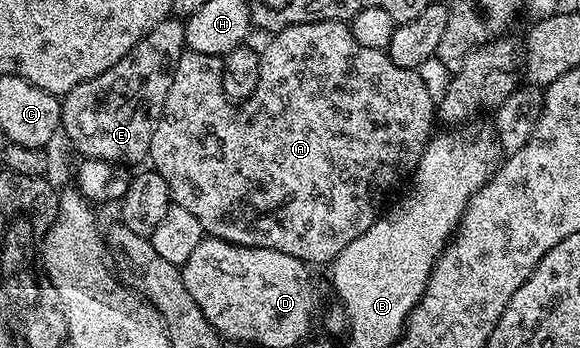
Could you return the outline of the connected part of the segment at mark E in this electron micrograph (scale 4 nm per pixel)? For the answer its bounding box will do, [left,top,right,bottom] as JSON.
[62,16,187,164]

